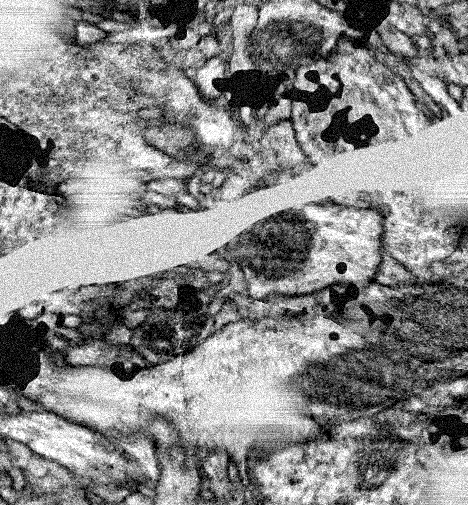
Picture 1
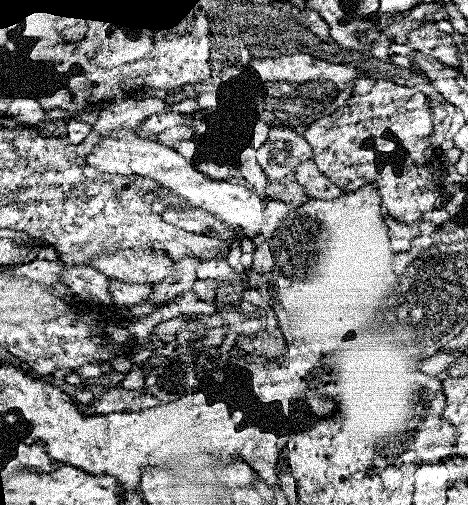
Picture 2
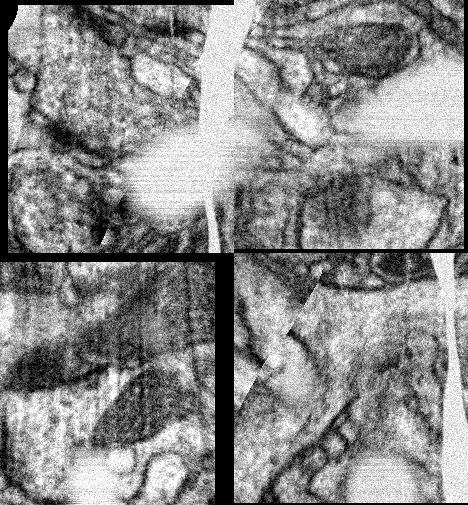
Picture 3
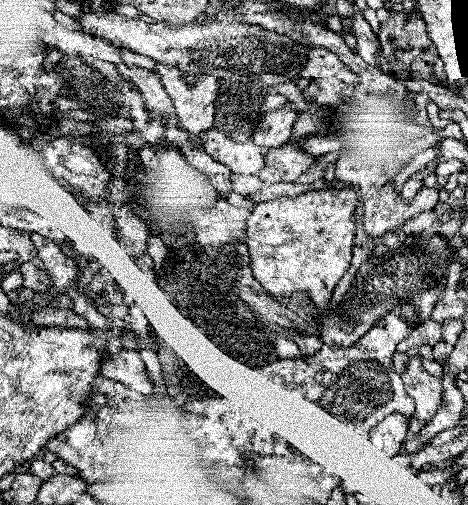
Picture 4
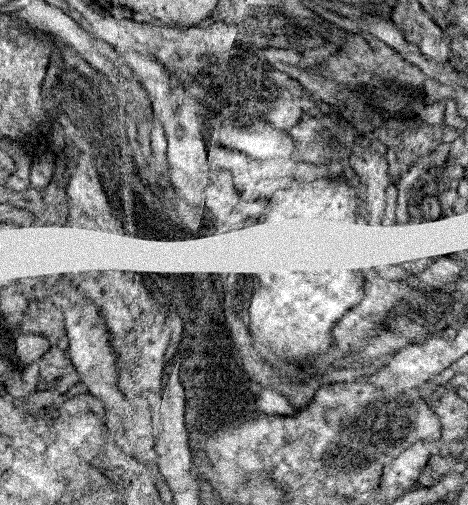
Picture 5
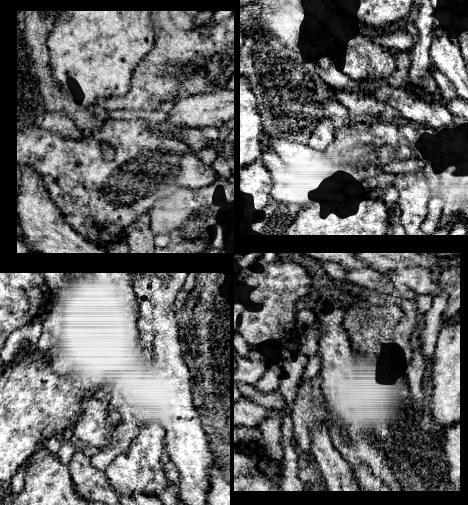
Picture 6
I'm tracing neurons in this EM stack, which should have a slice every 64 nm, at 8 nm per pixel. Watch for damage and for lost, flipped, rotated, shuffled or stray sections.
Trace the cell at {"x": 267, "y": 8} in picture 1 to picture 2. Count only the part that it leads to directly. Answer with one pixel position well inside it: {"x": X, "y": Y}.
{"x": 297, "y": 90}

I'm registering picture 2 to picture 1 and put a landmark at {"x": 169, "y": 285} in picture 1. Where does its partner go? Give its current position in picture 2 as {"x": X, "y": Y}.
{"x": 178, "y": 328}

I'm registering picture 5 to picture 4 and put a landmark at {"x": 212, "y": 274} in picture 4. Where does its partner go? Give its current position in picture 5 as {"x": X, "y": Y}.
{"x": 223, "y": 310}

